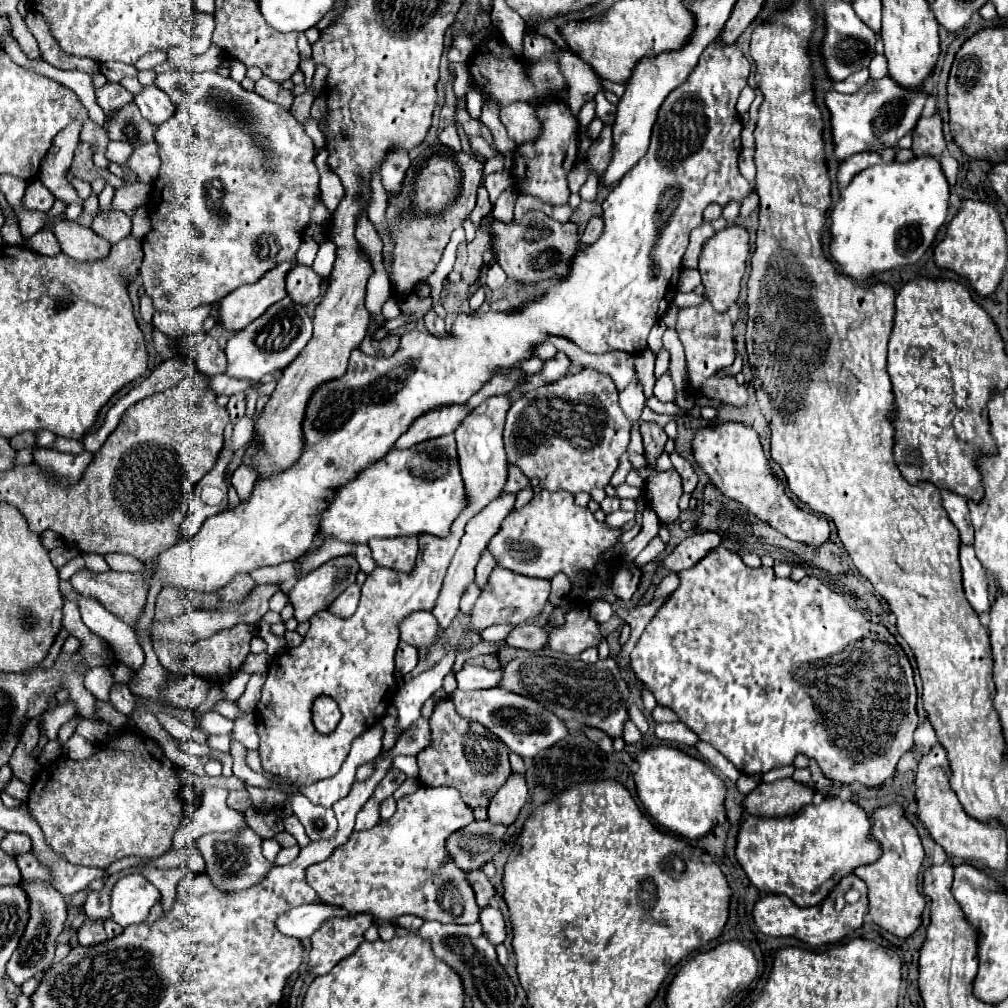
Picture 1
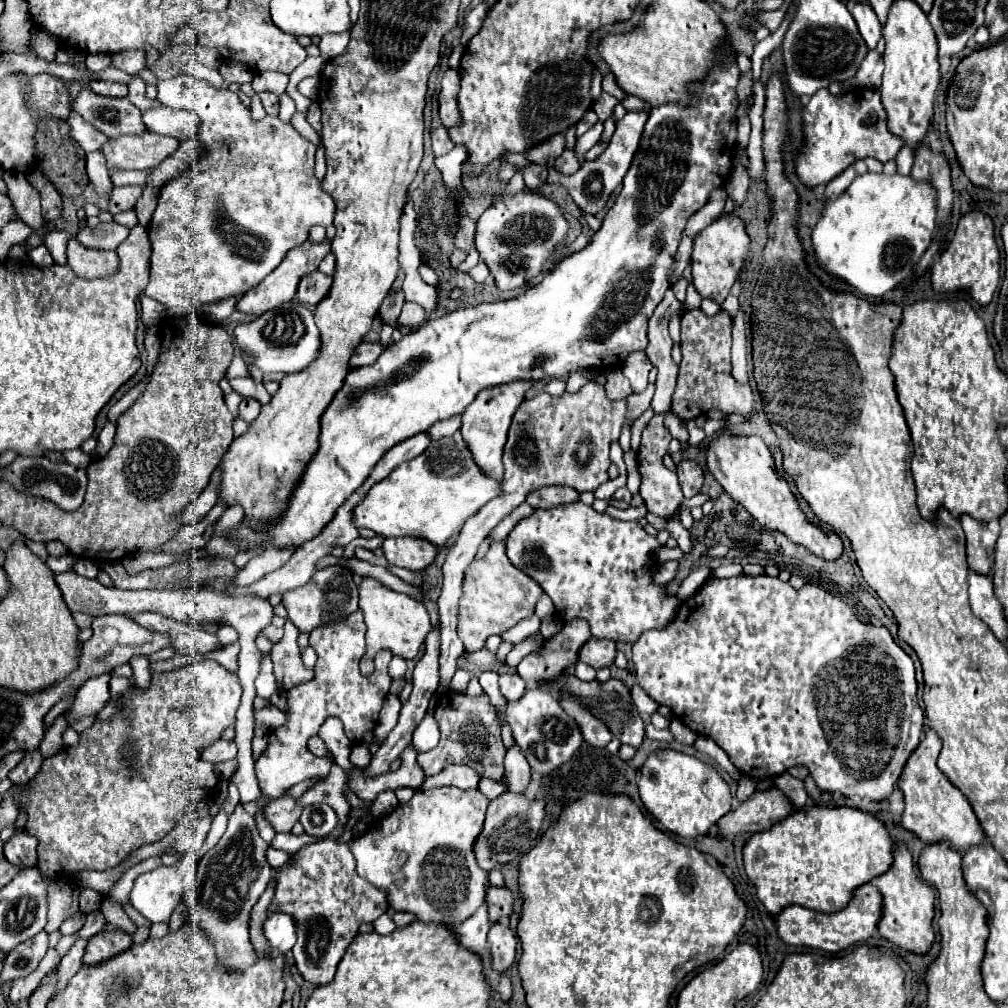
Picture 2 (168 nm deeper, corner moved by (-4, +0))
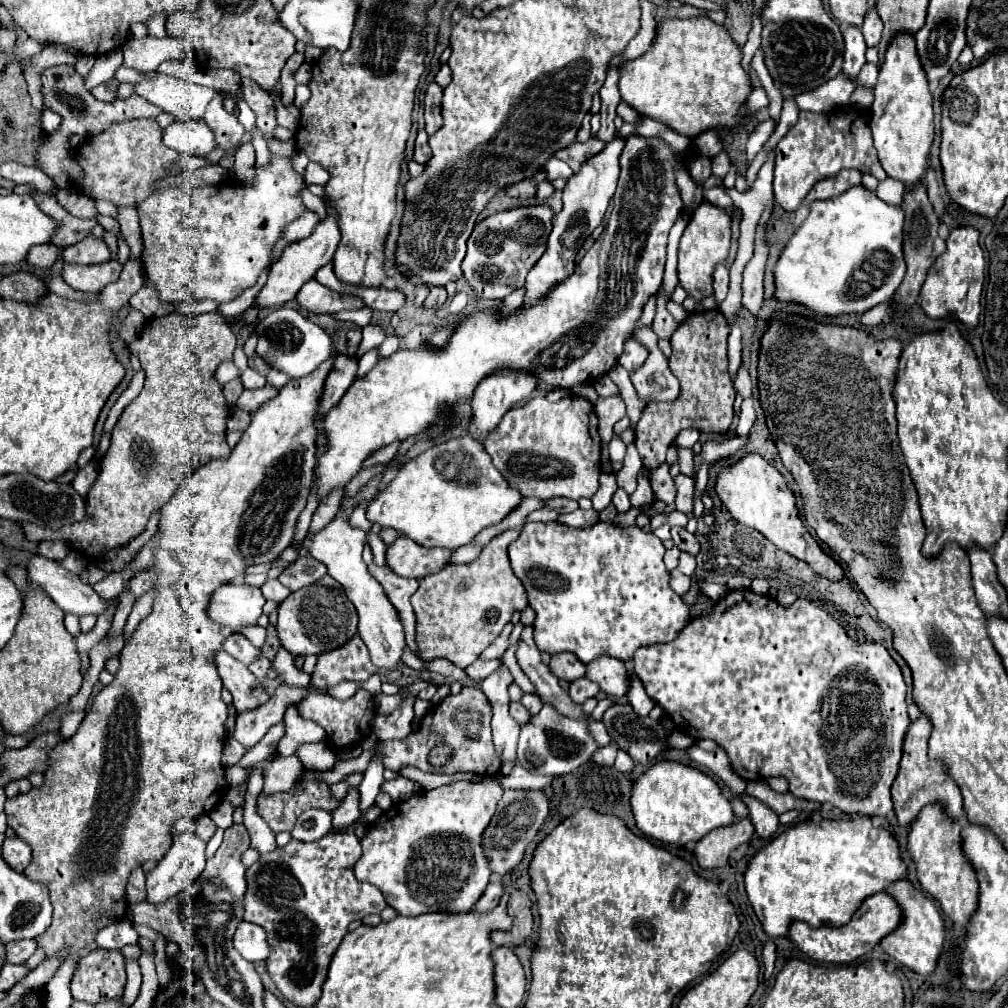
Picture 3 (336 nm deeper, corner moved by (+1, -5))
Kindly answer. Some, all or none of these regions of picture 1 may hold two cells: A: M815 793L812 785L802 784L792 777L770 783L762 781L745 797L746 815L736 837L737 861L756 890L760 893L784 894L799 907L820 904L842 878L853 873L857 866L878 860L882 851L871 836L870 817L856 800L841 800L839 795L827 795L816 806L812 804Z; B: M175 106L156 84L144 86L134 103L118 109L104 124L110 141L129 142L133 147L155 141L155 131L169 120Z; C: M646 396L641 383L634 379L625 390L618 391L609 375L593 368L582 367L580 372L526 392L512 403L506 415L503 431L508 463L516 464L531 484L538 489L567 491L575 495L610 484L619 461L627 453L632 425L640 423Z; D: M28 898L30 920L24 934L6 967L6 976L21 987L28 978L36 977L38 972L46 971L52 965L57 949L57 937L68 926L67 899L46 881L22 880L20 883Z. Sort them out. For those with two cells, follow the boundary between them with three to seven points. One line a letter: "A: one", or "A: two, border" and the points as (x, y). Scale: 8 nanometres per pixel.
A: two, border (811, 803), (805, 804), (797, 811), (781, 817), (746, 815)
B: two, border (133, 103), (140, 113), (156, 127)
C: two, border (619, 391), (617, 394), (618, 404), (631, 425)
D: one

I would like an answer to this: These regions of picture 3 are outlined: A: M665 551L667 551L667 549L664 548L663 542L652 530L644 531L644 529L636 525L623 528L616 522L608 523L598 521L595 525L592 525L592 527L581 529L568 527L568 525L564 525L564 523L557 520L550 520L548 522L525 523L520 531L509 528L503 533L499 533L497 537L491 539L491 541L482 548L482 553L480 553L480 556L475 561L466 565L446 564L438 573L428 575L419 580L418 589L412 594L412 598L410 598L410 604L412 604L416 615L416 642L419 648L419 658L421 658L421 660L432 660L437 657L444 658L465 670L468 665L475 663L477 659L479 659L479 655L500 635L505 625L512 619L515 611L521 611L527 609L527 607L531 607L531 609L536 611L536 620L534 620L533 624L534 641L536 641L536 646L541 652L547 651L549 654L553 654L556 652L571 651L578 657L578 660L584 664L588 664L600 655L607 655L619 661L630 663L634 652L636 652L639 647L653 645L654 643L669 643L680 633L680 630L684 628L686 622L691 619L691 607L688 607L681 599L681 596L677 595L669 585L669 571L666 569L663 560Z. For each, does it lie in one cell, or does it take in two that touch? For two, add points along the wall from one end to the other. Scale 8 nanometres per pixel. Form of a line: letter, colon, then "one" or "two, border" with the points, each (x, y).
A: two, border (520, 531), (507, 546), (506, 552), (513, 574), (525, 588), (529, 606)

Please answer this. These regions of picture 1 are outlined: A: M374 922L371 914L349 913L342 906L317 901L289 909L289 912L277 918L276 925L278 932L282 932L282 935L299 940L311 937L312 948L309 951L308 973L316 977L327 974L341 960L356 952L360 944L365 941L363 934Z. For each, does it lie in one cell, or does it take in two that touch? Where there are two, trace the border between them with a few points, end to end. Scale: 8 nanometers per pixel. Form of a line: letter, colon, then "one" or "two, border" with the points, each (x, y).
A: two, border (354, 914), (345, 918), (329, 919), (312, 934), (312, 937)

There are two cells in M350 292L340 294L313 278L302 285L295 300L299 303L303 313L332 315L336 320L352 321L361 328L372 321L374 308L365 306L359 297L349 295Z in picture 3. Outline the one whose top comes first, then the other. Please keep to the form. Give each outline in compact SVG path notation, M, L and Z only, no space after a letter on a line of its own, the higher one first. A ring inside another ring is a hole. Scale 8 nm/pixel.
M313 278L302 285L295 300L299 303L303 313L332 315L342 310L355 310L365 307L359 297L349 295L350 292L340 294Z
M362 307L361 309L355 310L342 310L336 314L333 314L333 317L336 320L342 321L352 321L357 325L360 325L361 328L366 327L372 321L372 313L374 313L374 308Z

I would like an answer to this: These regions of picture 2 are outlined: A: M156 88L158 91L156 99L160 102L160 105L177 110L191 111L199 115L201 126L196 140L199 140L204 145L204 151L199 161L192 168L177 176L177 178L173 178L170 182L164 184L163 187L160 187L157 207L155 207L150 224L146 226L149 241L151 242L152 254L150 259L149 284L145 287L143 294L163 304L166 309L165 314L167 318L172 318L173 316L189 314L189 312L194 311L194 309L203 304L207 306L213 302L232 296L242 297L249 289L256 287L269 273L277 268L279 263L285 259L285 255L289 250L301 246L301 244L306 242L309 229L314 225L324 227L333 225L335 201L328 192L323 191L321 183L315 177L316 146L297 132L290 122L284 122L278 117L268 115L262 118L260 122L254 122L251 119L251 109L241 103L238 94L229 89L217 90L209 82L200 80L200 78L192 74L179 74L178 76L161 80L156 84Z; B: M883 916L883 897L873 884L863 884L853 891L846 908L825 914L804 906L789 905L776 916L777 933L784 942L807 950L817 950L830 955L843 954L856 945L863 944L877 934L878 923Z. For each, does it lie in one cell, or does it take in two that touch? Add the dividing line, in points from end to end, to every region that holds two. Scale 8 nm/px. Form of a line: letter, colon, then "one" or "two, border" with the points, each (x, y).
A: one
B: one

